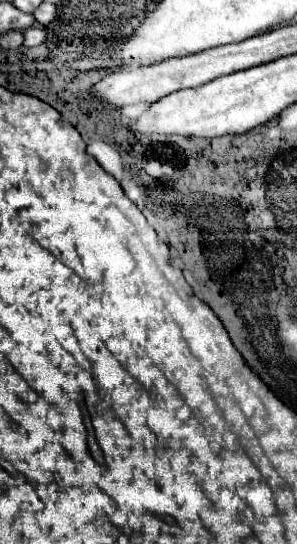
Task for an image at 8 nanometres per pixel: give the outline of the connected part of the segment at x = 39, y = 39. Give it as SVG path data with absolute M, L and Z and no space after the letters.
M37 27L25 29L23 35L25 35L25 43L23 43L25 47L37 47L37 45L41 45L45 41L45 31L37 29Z

